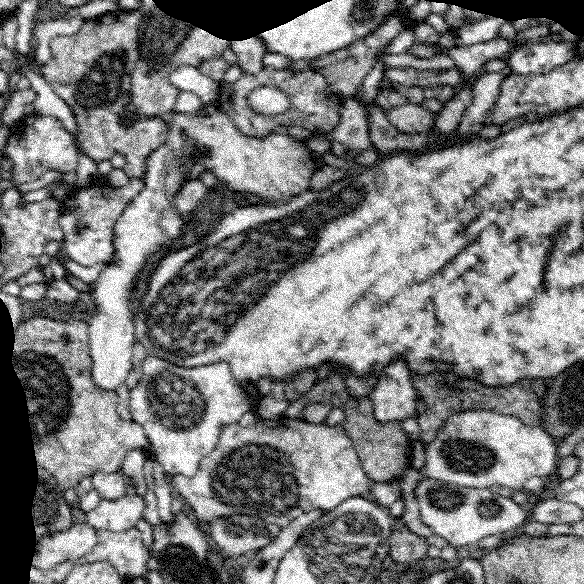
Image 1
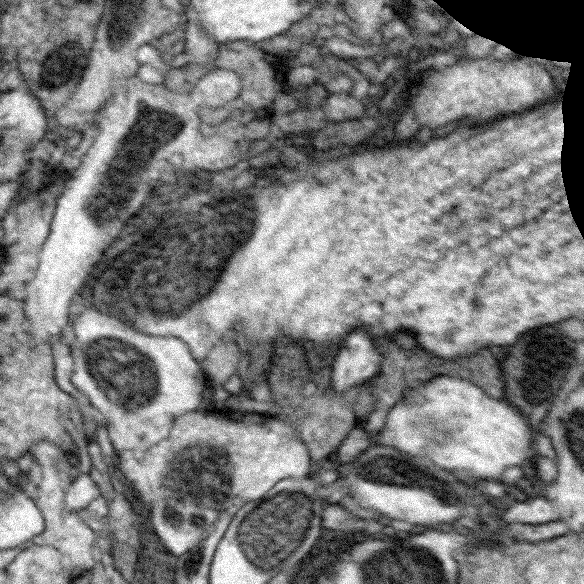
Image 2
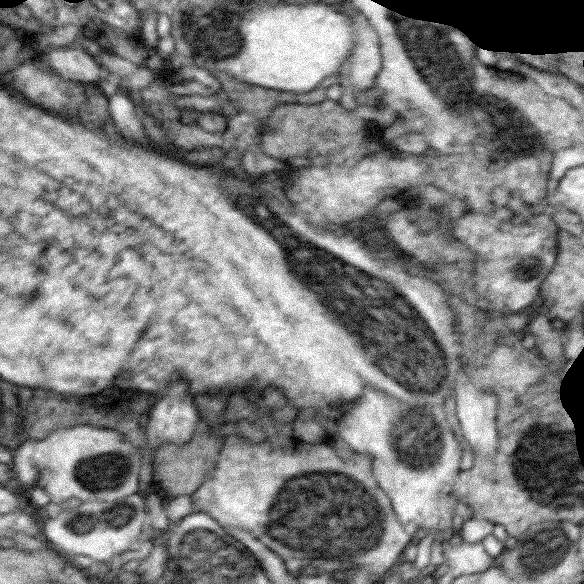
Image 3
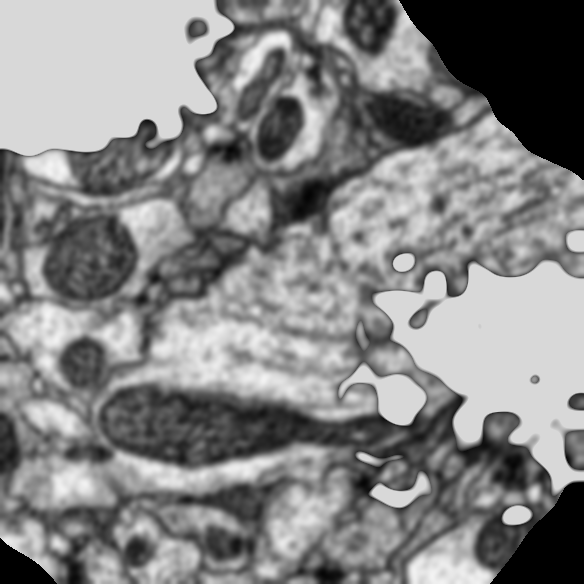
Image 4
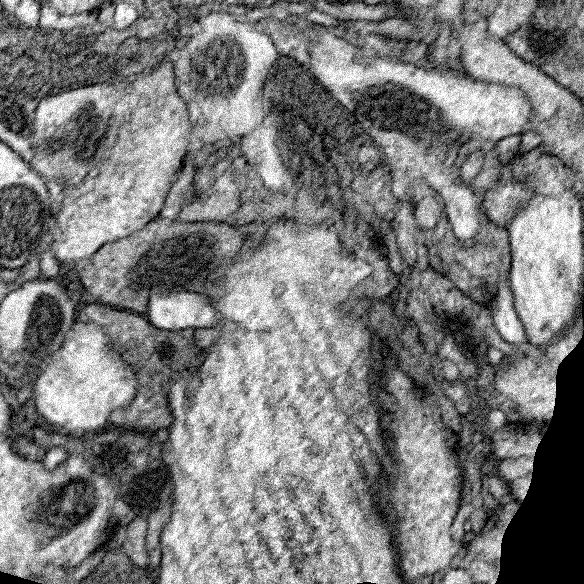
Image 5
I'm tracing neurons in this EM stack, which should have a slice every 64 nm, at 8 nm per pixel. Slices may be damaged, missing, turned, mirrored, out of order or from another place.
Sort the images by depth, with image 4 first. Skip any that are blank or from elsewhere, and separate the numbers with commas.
4, 3, 1, 2, 5

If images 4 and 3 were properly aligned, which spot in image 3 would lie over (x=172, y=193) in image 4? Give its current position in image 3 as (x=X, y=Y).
(x=209, y=497)

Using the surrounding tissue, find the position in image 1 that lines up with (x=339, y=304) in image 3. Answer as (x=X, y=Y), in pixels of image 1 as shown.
(x=249, y=281)

